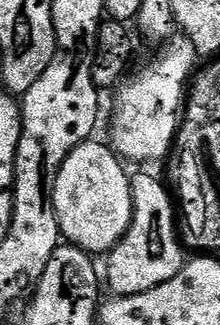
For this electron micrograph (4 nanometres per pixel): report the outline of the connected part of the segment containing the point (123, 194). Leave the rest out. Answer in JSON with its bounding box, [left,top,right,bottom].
[54,140,132,255]

